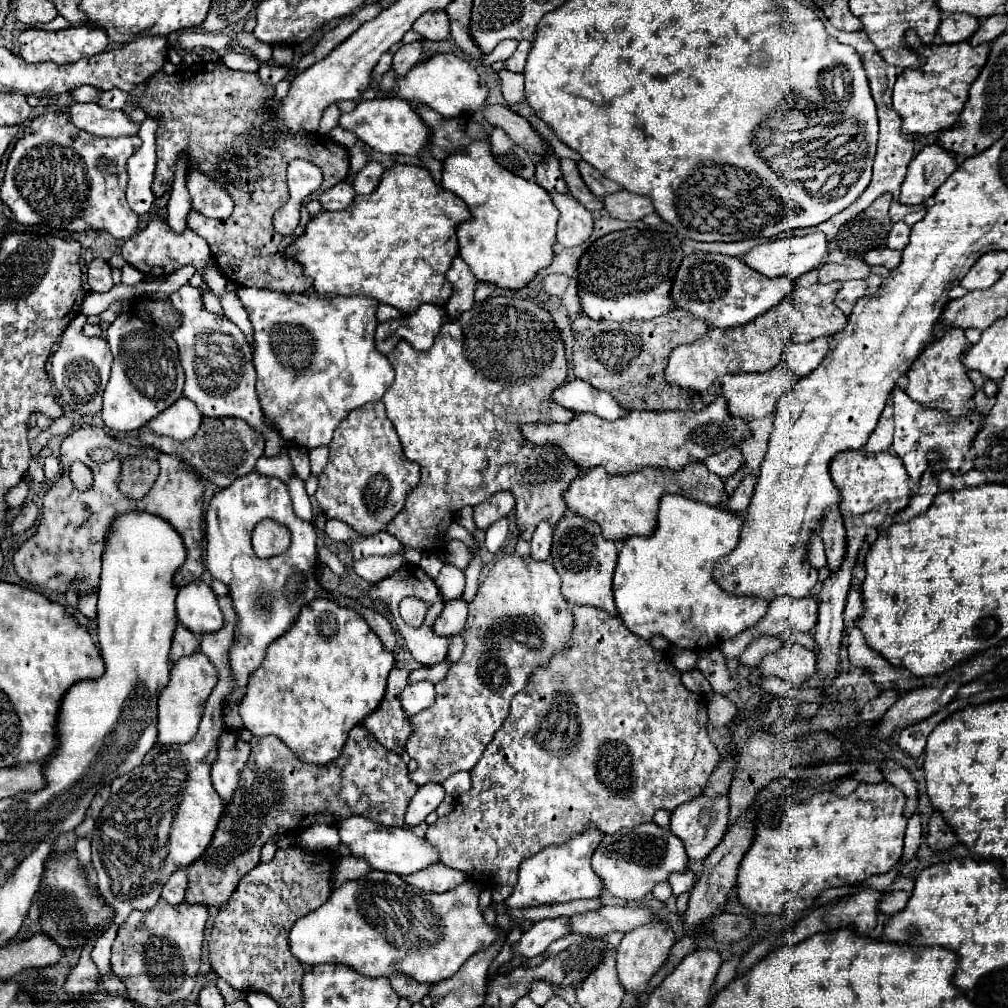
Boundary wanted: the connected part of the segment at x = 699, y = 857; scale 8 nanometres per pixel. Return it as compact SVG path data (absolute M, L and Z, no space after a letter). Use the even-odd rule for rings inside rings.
M704 793L698 795L698 799L692 799L692 803L682 803L676 807L676 811L670 817L670 831L684 843L686 853L692 861L704 861L710 851L720 843L720 839L726 833L726 823L728 823L728 797L718 795L718 797L706 797Z

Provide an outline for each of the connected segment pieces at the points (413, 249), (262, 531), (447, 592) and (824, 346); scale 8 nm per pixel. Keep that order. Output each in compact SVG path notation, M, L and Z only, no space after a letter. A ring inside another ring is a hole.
M394 163L384 171L378 189L370 195L356 195L344 211L320 211L288 251L286 259L296 259L304 267L304 275L312 277L312 287L318 295L364 295L380 303L392 305L404 315L412 315L420 305L446 305L452 295L452 285L446 281L446 269L458 253L456 225L470 217L466 205L452 193L438 187L430 171L414 165Z
M260 521L252 535L252 547L258 557L280 555L290 545L290 533L276 521Z
M444 563L444 567L440 569L440 575L436 577L436 585L438 585L444 601L456 599L464 591L464 571L450 563Z
M820 337L810 343L788 343L782 353L782 363L798 377L810 375L828 353L828 339L830 337Z

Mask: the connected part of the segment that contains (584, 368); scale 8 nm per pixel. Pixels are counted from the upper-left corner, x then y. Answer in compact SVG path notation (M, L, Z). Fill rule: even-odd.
M672 309L660 319L632 319L624 323L616 321L594 321L586 315L578 315L572 321L572 369L574 375L588 381L600 391L608 391L624 409L694 409L704 407L700 393L670 385L662 375L662 367L670 355L670 349L682 343L692 343L708 331L702 319L696 319L684 309ZM650 401L650 407L646 407Z

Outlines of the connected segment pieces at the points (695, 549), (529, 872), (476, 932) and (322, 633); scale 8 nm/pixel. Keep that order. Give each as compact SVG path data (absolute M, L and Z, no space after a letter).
M662 495L658 525L652 535L632 535L622 541L618 563L614 571L614 599L624 625L638 637L650 639L654 635L664 635L670 643L682 649L711 649L720 641L726 641L748 627L760 623L770 607L766 599L760 597L739 597L722 591L722 587L712 579L714 565L720 557L728 555L738 545L738 535L742 531L744 517L700 501L692 501L682 495Z
M592 823L580 833L574 835L566 845L552 845L536 855L524 859L518 869L518 883L512 889L512 895L504 899L506 907L530 907L530 905L552 905L552 903L566 903L572 899L592 899L600 897L602 883L596 879L592 871L590 859L592 851L600 845L604 833L592 827Z
M370 871L366 877L334 889L322 907L298 919L290 929L290 951L304 965L346 963L370 977L406 973L422 983L438 983L452 977L470 955L488 947L498 937L498 929L486 925L482 911L478 909L478 893L480 887L474 881L466 881L452 891L426 893L408 885L396 873Z
M316 597L312 603L304 605L304 611L296 617L292 631L288 631L288 635L280 635L280 639L268 647L262 667L252 673L252 679L248 679L248 691L240 701L240 717L252 735L276 735L300 761L324 765L340 755L348 731L378 707L392 667L392 653L382 647L376 633L354 609L340 607L324 597Z

